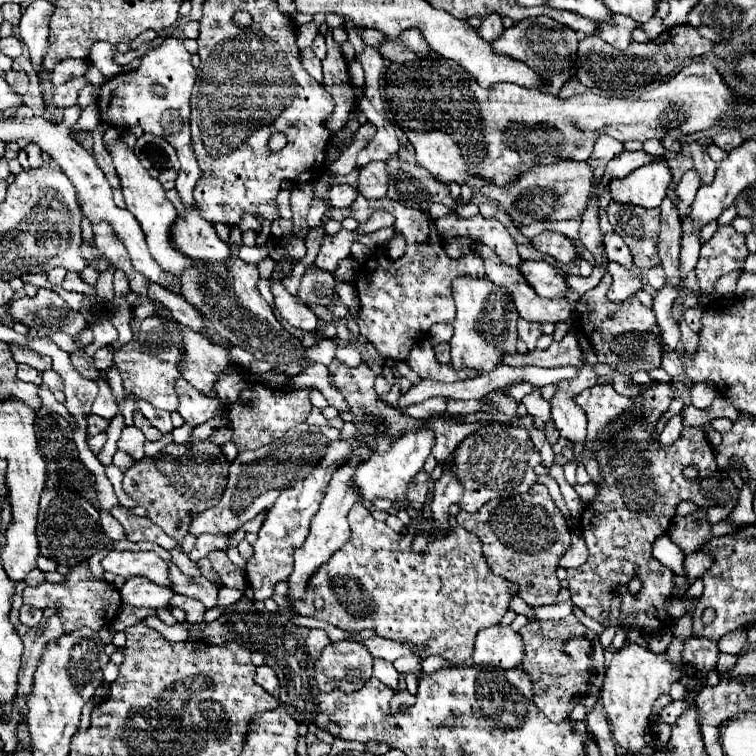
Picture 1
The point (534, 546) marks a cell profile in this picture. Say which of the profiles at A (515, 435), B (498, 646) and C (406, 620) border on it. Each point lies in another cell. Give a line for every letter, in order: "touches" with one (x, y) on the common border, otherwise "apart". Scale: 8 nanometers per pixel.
A: touches (497, 499)
B: apart
C: touches (485, 560)

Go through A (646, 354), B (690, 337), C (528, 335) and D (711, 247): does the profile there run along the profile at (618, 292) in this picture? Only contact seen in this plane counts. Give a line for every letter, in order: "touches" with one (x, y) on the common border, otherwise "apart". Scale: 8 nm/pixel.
A: touches (607, 292)
B: apart
C: apart
D: apart

